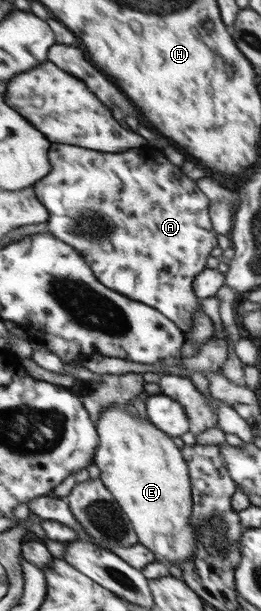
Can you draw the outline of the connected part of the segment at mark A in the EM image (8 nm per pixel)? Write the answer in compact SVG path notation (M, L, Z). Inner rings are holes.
M52 144L50 162L50 174L35 185L40 202L50 210L50 214L54 214L48 222L50 232L70 246L76 246L76 250L92 262L95 277L100 278L104 286L126 294L136 302L155 307L180 331L188 333L200 301L194 293L195 276L208 269L212 248L220 246L220 234L212 230L208 214L212 198L200 190L200 182L188 178L180 166L172 165L168 158L158 156L158 152L156 156L148 152L130 156L130 150L124 154L100 154L96 150L82 150L80 146Z

